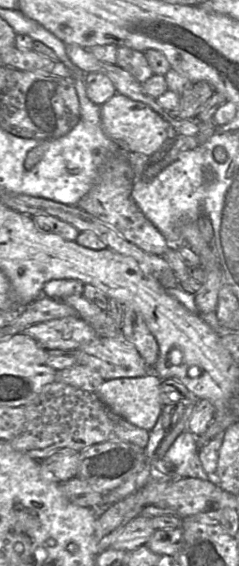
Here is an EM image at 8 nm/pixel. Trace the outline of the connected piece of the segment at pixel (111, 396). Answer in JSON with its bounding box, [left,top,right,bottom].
[96,372,163,432]

